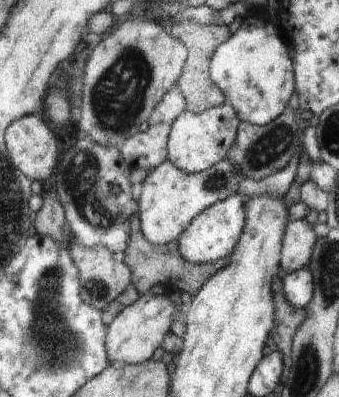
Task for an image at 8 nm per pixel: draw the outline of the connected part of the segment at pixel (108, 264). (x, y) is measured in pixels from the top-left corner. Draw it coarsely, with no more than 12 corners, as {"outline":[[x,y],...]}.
{"outline":[[70,244],[81,298],[104,312],[131,284],[107,246]]}

